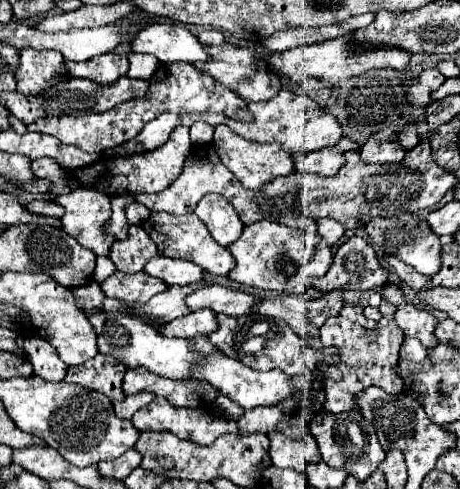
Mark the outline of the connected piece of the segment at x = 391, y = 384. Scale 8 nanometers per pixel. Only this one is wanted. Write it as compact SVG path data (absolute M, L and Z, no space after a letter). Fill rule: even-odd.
M381 301L379 309L383 311L383 319L379 321L379 327L375 329L375 341L367 341L367 329L343 319L343 317L331 317L325 321L325 325L321 327L321 341L323 345L333 345L331 341L331 329L329 327L341 327L345 331L339 333L339 337L335 339L335 345L337 351L339 351L339 365L335 367L325 367L321 369L325 373L325 403L323 403L323 409L327 413L341 413L341 411L349 411L353 409L355 401L353 401L353 395L371 387L371 385L377 385L381 389L385 389L387 393L401 393L403 389L403 381L401 377L397 375L397 361L399 361L399 349L401 349L401 343L403 343L403 333L395 321L395 305L391 305L389 301Z

